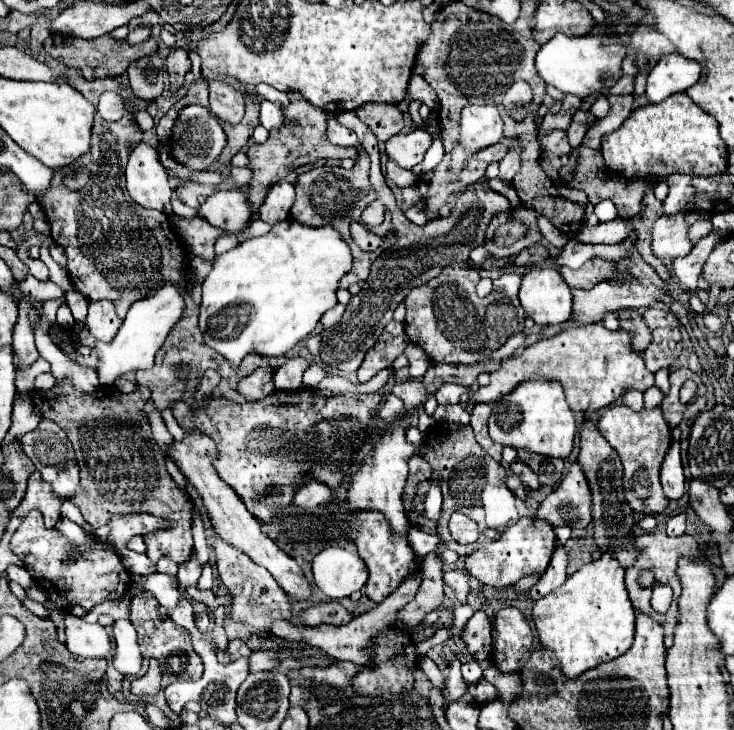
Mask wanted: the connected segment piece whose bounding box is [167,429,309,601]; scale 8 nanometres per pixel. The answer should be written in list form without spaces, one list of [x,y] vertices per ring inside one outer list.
[[[197,429],[185,431],[185,439],[183,441],[173,441],[169,447],[169,459],[175,461],[175,465],[181,469],[181,473],[185,475],[185,479],[197,489],[197,493],[203,499],[203,505],[207,509],[207,515],[213,523],[213,527],[217,529],[217,533],[231,545],[239,547],[243,553],[247,553],[255,563],[259,563],[261,567],[265,567],[273,579],[297,601],[307,601],[309,599],[309,583],[301,571],[301,567],[287,555],[283,553],[269,537],[265,537],[261,533],[261,525],[259,521],[245,509],[243,501],[235,495],[235,491],[231,487],[227,487],[227,483],[217,475],[213,463],[217,459],[217,447],[213,443],[211,437],[203,435]]]

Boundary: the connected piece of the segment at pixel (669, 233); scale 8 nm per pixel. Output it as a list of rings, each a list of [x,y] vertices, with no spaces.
[[[683,213],[657,217],[651,229],[653,255],[659,257],[661,261],[685,257],[693,249],[693,245],[687,239],[687,229],[689,227],[683,219]]]

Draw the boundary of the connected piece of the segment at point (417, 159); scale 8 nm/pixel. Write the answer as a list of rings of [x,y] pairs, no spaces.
[[[415,129],[411,133],[397,133],[385,143],[387,157],[399,167],[411,169],[423,161],[425,151],[431,147],[431,135],[425,129]]]

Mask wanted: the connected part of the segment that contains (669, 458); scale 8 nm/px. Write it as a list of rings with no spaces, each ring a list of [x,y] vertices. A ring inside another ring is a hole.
[[[673,441],[671,449],[667,451],[663,465],[661,465],[661,485],[667,499],[679,499],[685,493],[685,475],[681,465],[679,443]]]

